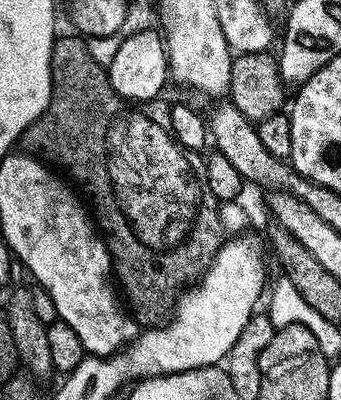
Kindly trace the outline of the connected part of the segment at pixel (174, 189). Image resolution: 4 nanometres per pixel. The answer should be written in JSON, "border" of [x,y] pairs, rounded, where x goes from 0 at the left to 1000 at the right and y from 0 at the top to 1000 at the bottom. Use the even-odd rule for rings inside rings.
{"border":[[[194,93],[185,103],[179,95],[167,105],[152,148],[158,245],[147,250],[141,278],[65,335],[59,363],[126,413],[185,423],[170,428],[226,465],[323,628],[331,690],[364,743],[370,730],[402,810],[463,818],[507,785],[528,725],[601,693],[651,623],[648,530],[604,465],[601,400],[537,373],[478,305],[475,315],[449,303],[405,275],[413,270],[375,268],[328,218],[320,180],[270,148],[261,110],[217,93]]]}

